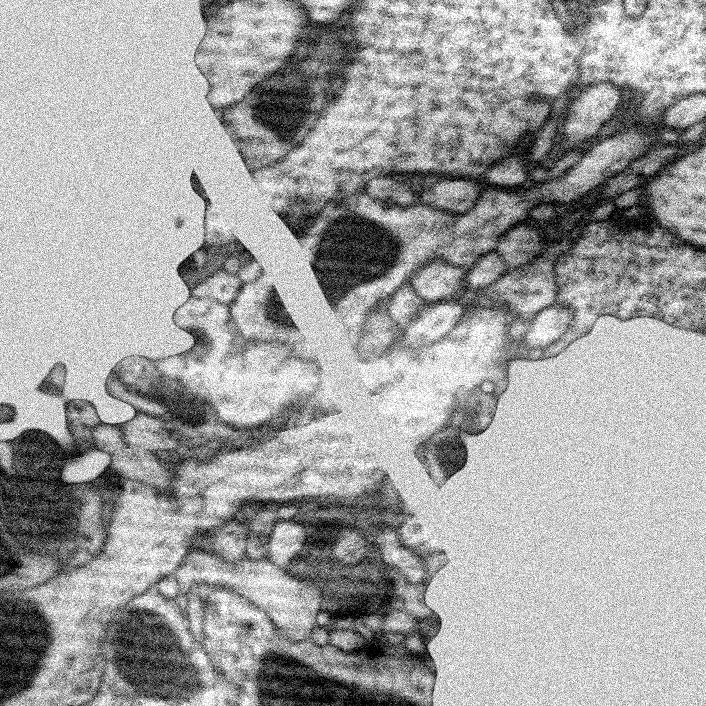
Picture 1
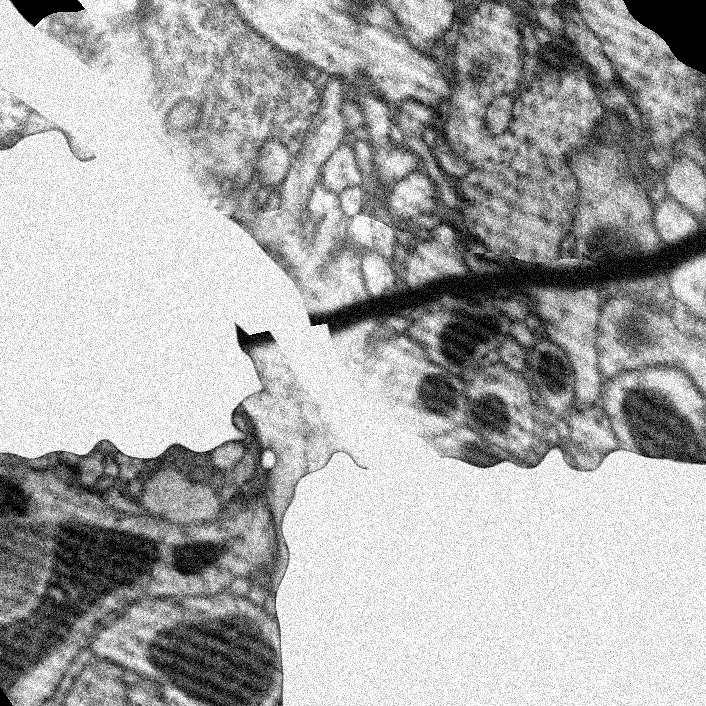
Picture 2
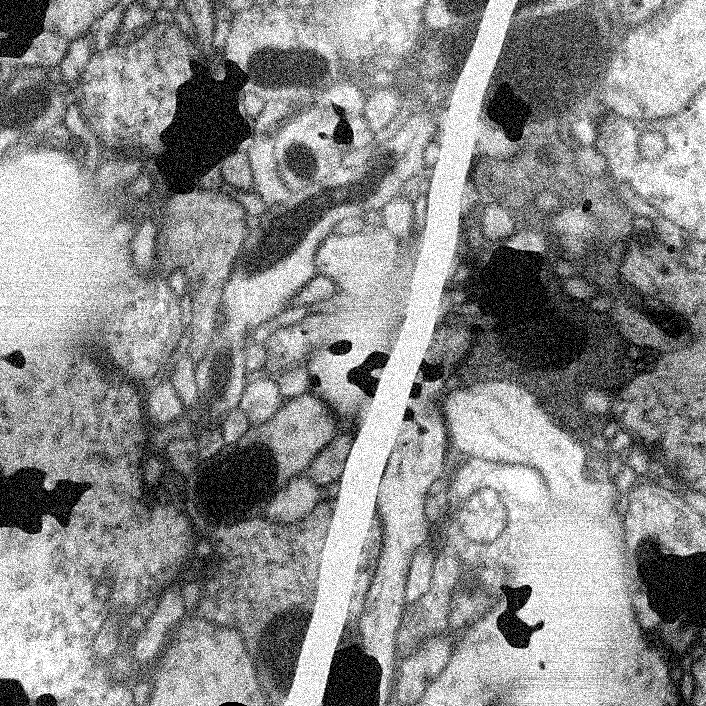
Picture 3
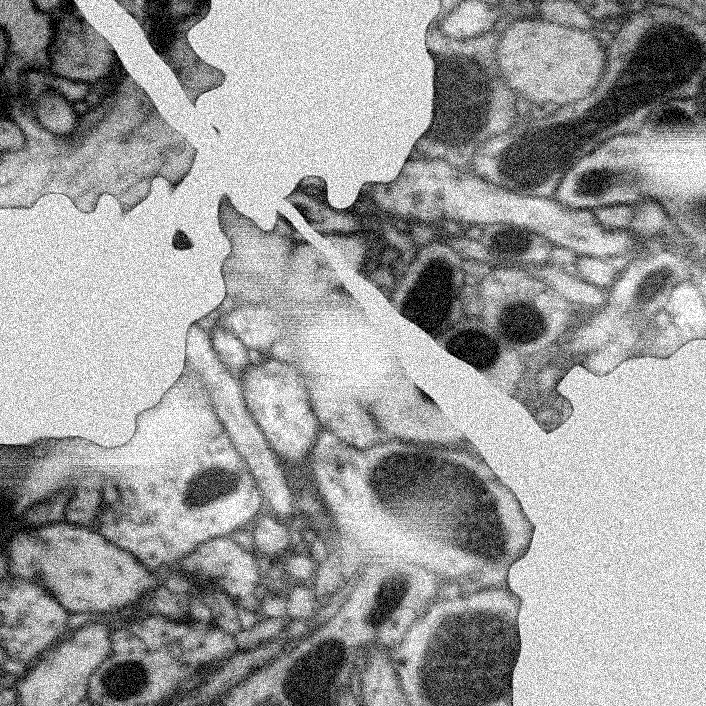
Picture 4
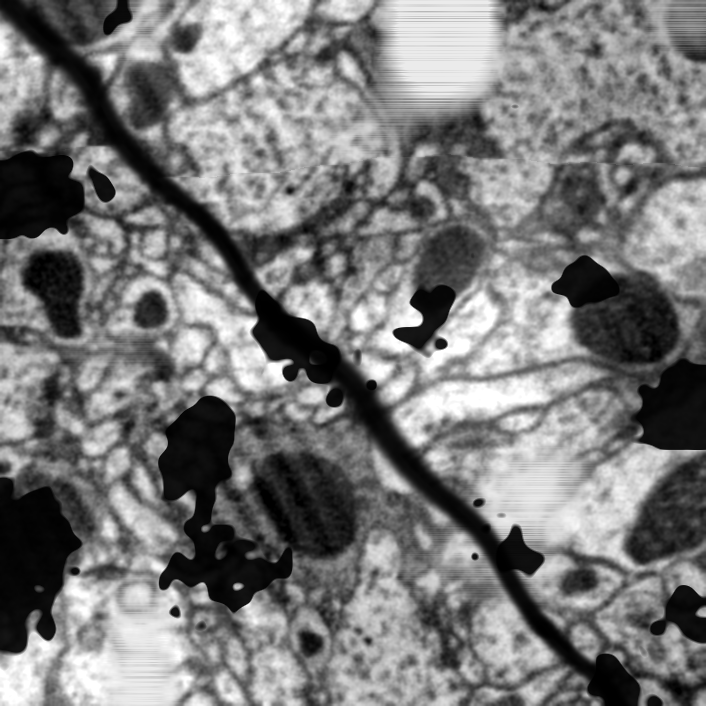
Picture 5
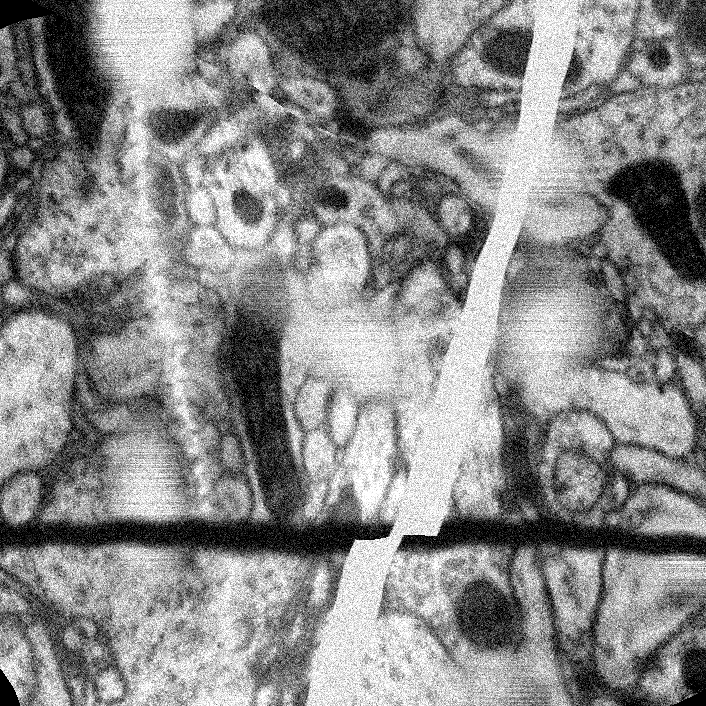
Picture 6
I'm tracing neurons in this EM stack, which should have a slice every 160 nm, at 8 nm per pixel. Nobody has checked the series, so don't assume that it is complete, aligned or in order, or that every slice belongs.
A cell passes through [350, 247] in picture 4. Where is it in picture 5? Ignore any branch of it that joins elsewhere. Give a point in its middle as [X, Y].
[370, 312]

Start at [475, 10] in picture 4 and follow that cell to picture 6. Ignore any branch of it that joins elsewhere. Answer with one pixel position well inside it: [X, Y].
[20, 497]

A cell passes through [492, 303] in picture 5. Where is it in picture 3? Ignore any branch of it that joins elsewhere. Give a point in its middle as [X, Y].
[296, 498]

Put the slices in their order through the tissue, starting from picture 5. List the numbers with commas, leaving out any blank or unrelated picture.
5, 3, 6, 1, 2, 4

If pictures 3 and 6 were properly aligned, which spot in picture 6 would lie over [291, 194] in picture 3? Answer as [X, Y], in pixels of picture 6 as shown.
[251, 235]

